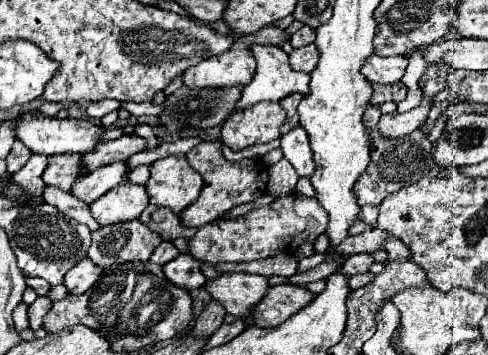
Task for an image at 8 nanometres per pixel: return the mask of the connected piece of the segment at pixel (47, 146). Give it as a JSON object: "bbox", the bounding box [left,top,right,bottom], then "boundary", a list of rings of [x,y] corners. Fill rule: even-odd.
{"bbox":[16,113,106,155],"boundary":[[[24,113],[18,117],[20,123],[16,127],[16,137],[32,151],[40,155],[74,155],[88,153],[98,143],[102,143],[102,135],[106,131],[104,125],[96,125],[88,119],[52,119],[38,113]]]}

